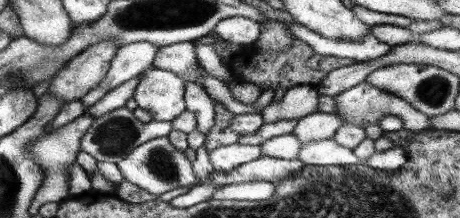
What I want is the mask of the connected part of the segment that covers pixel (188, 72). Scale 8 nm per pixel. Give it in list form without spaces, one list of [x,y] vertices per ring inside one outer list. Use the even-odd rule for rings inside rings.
[[[194,42],[175,43],[157,50],[153,68],[171,71],[181,77],[185,83],[193,82],[203,86],[199,81],[199,61]]]

